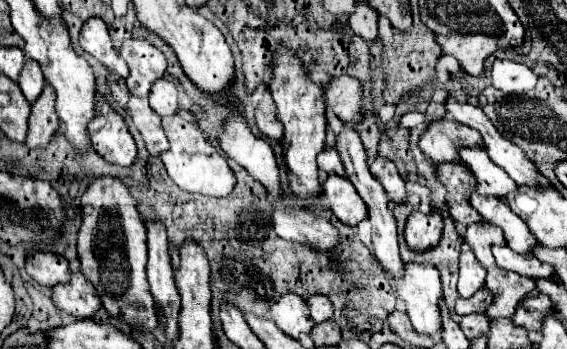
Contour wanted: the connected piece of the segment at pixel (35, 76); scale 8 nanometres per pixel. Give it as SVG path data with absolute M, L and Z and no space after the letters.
M27 62L25 68L23 68L23 72L21 72L21 76L19 76L17 84L19 84L23 96L27 98L27 102L35 104L35 100L41 96L43 88L45 88L45 80L43 80L39 64Z

